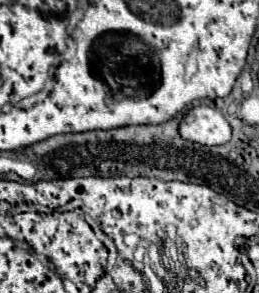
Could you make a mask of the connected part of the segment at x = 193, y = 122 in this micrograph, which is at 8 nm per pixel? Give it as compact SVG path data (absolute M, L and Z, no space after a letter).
M197 105L179 123L181 137L201 145L223 145L231 139L231 125L211 105Z

